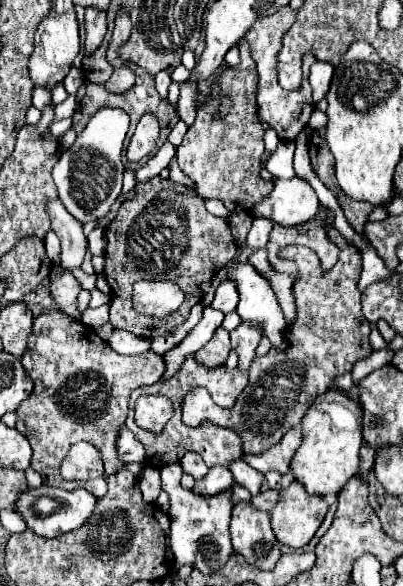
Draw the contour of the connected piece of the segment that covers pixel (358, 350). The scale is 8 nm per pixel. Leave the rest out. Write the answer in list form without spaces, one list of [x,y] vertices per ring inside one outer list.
[[[335,229],[329,231],[329,237],[337,243],[341,253],[339,253],[335,267],[327,273],[323,273],[319,269],[319,259],[315,255],[315,251],[311,251],[303,245],[289,245],[289,247],[279,251],[281,259],[291,259],[299,267],[299,281],[293,287],[293,295],[297,299],[297,319],[289,327],[287,339],[277,349],[271,349],[267,355],[253,359],[251,369],[249,369],[249,385],[239,395],[233,409],[223,409],[223,407],[215,405],[205,387],[195,387],[191,393],[187,393],[183,397],[183,405],[181,405],[181,413],[183,413],[181,421],[187,427],[199,427],[203,423],[229,427],[241,435],[243,451],[257,455],[257,453],[277,445],[279,439],[285,435],[285,431],[289,431],[293,425],[297,425],[303,419],[303,415],[307,413],[307,409],[315,401],[315,397],[331,389],[333,377],[351,371],[357,361],[371,355],[371,351],[373,351],[369,345],[369,331],[371,329],[369,329],[367,319],[361,313],[359,287],[357,287],[359,275],[361,275],[361,255],[359,255],[359,251],[355,251],[353,247],[347,245],[347,241],[341,237],[339,231],[335,231]]]

